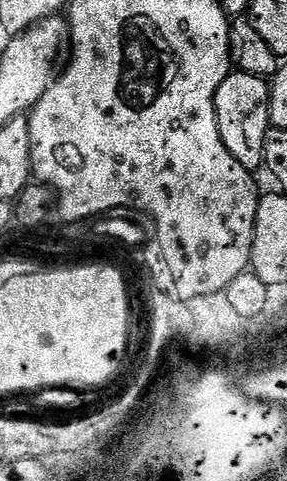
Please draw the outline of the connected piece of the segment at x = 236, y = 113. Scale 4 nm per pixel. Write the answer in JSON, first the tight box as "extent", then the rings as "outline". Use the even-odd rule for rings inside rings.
{"extent":[215,72,270,172],"outline":[[[231,72],[219,90],[215,92],[215,112],[219,124],[219,136],[227,144],[227,152],[243,164],[250,172],[256,171],[265,161],[263,144],[267,140],[269,125],[269,87],[270,83],[259,76]]]}

